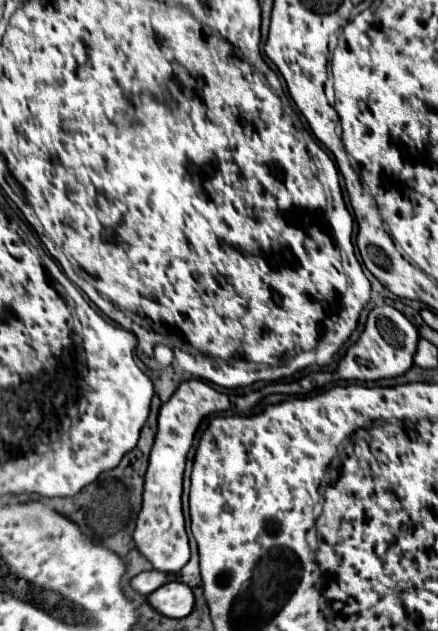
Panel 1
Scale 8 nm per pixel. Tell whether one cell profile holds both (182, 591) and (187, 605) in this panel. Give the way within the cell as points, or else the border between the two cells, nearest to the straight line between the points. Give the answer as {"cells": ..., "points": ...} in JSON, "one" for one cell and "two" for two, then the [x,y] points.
{"cells":"one","points":[[187,598]]}

